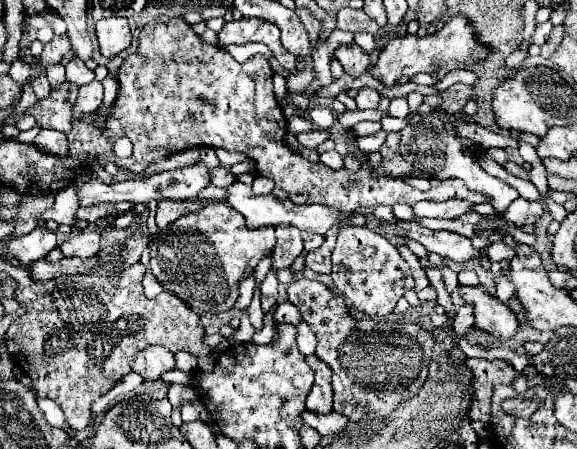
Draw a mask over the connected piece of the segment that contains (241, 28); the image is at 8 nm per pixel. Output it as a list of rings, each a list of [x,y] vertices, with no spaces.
[[[262,19],[230,21],[218,33],[218,45],[220,47],[226,47],[230,43],[242,45],[242,43],[252,43],[252,41],[268,45],[272,55],[278,59],[278,63],[284,69],[292,71],[296,67],[296,57],[292,57],[292,53],[288,53],[280,43],[280,29],[268,21],[262,21]]]

